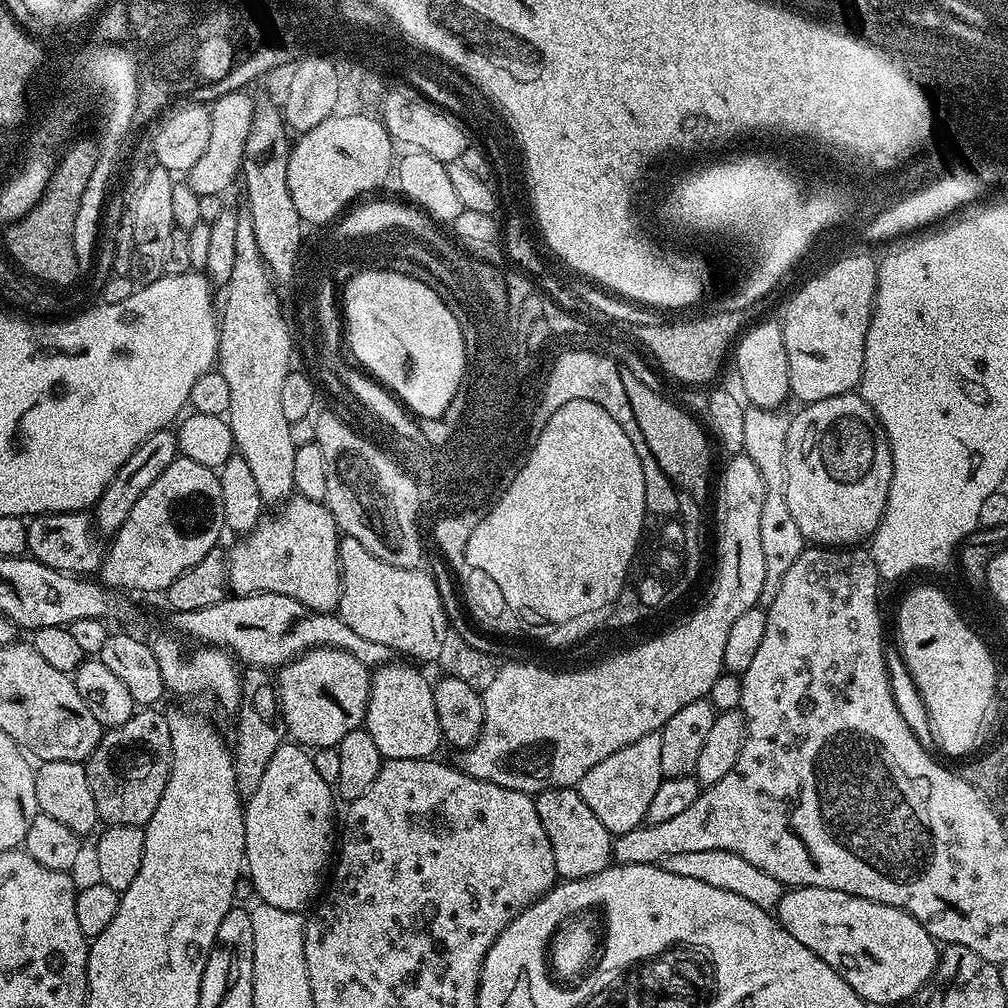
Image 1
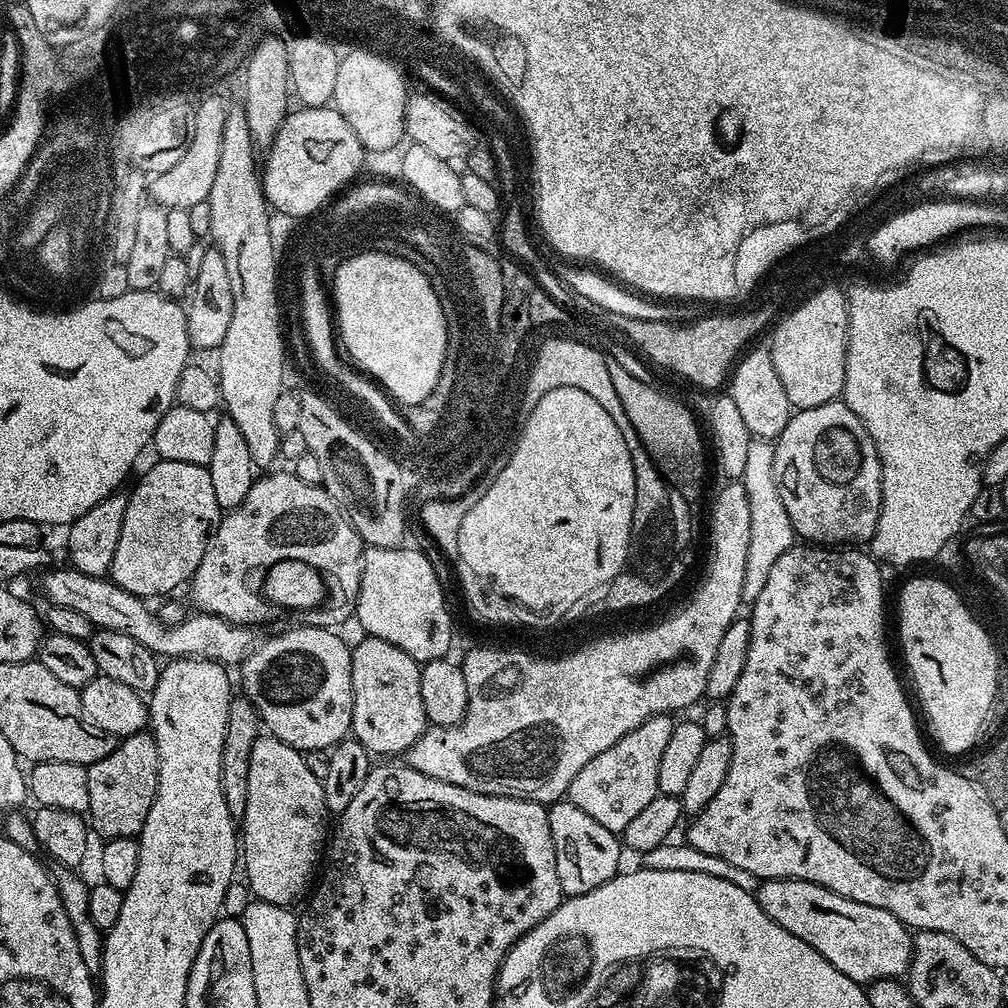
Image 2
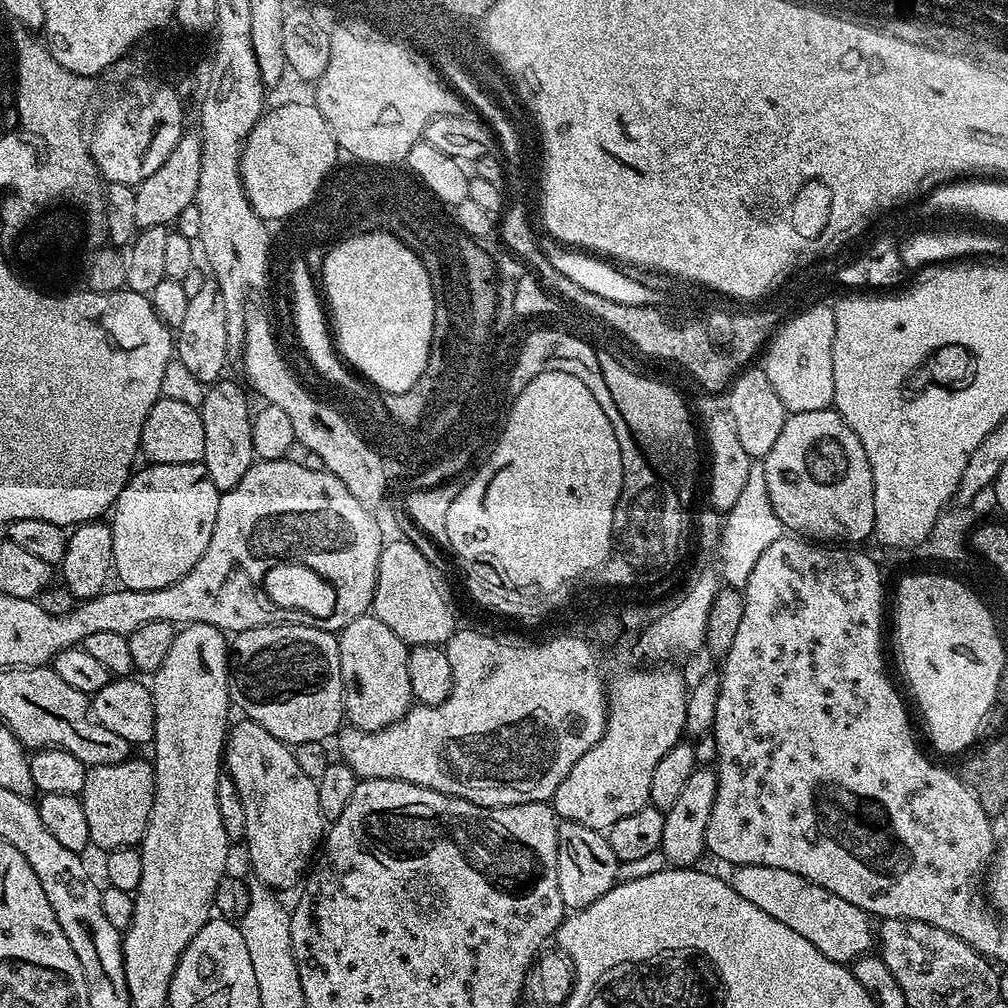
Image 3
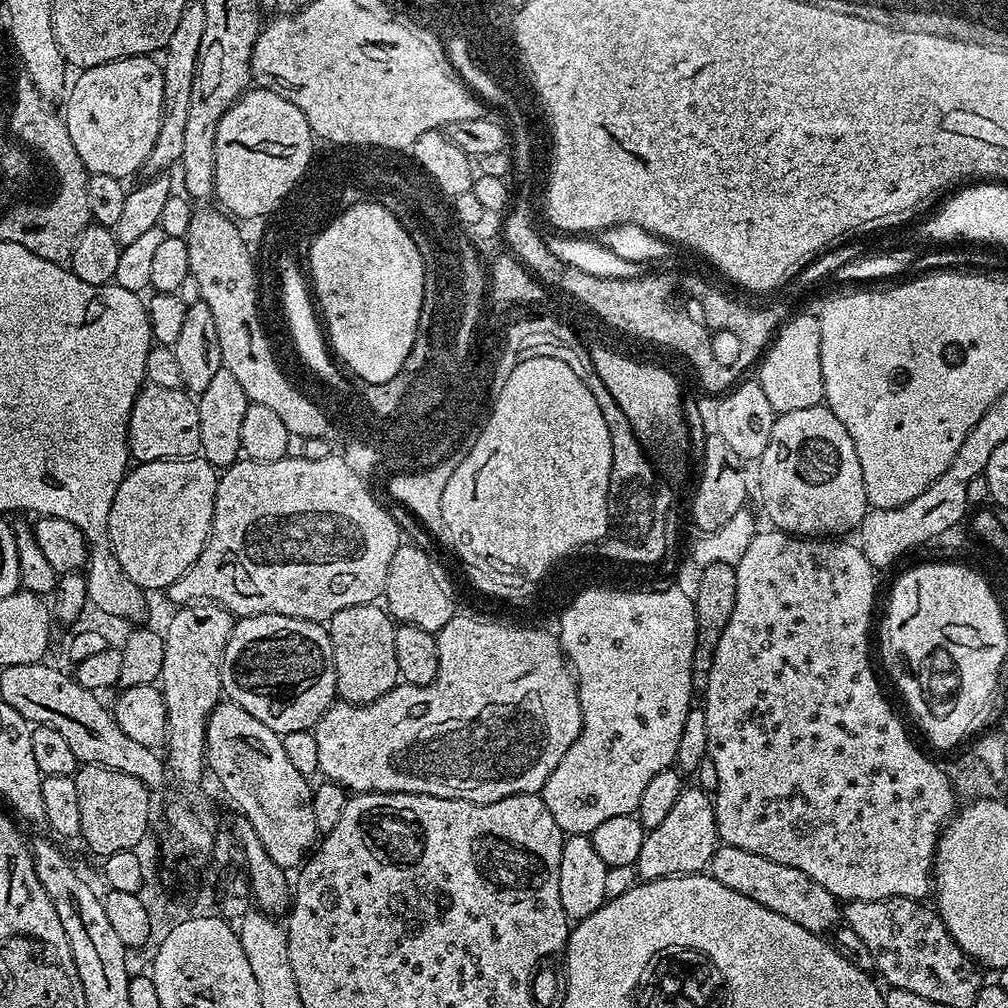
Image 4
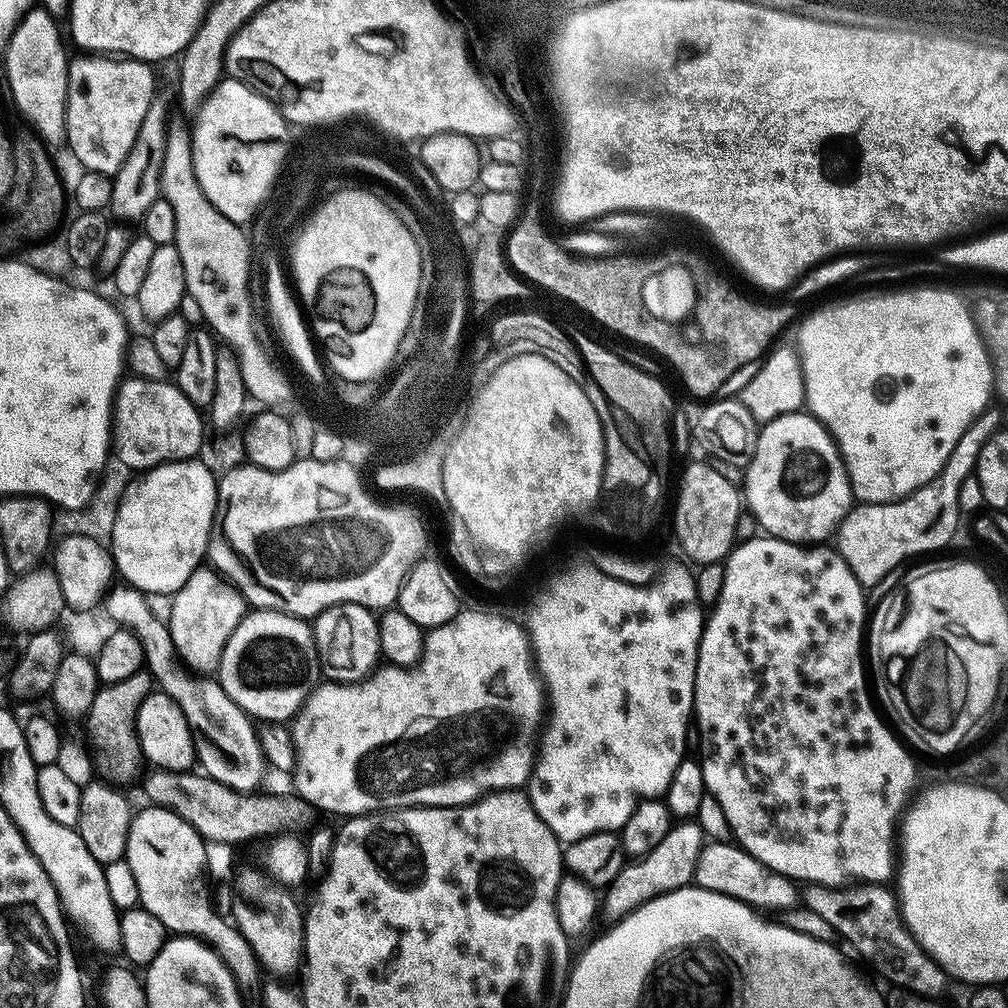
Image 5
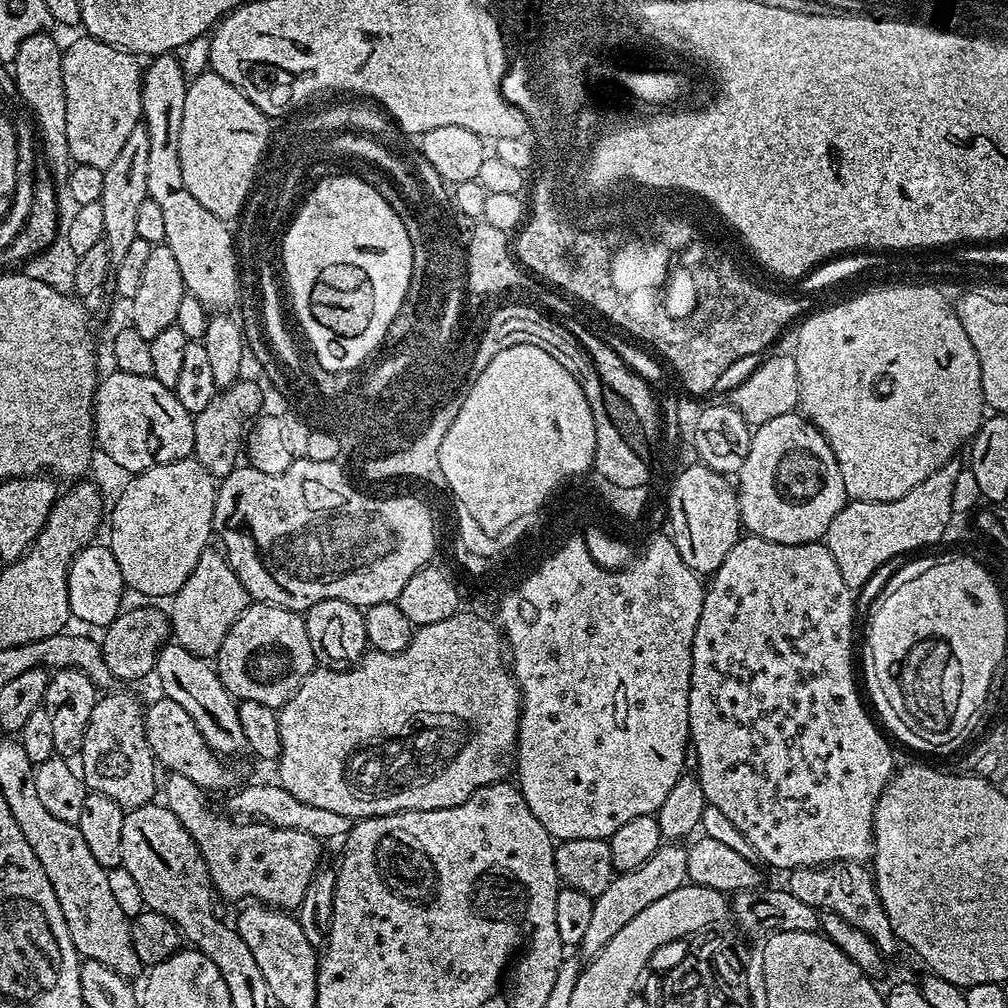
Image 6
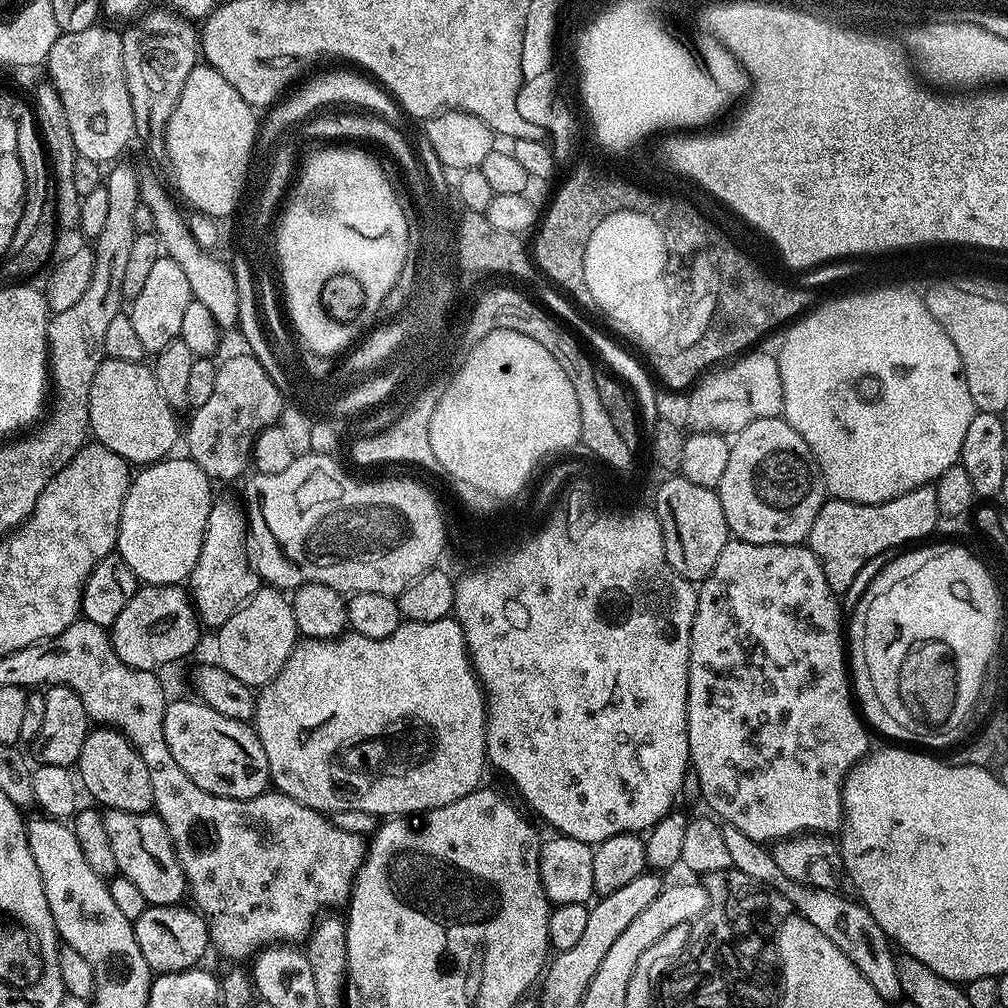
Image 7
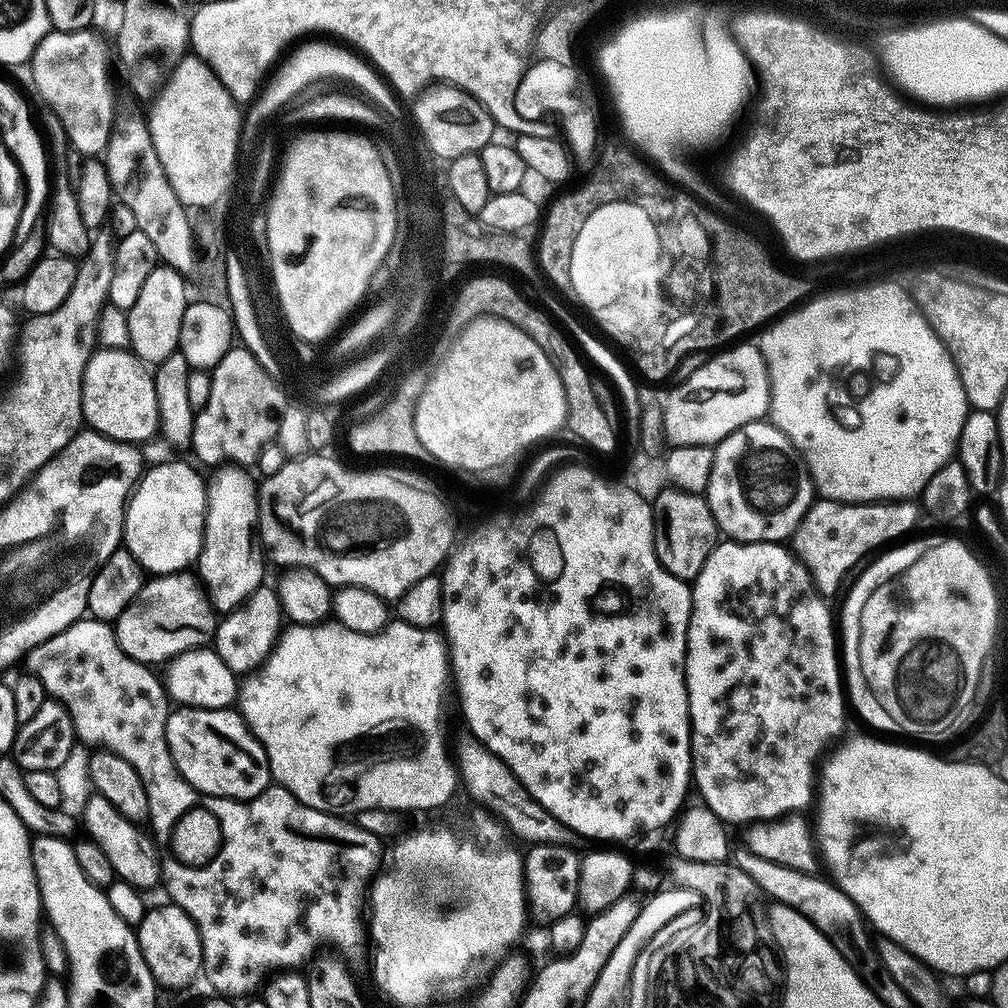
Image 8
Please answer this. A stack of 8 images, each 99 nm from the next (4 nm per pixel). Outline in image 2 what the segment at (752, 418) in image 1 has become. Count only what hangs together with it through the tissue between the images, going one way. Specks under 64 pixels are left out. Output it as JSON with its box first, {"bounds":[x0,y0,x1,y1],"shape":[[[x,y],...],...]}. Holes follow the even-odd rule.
{"bounds":[740,438,796,604],"shape":[[[754,438],[749,453],[746,454],[745,469],[740,479],[747,497],[750,498],[751,510],[751,546],[747,555],[746,582],[743,583],[742,598],[742,602],[746,604],[756,600],[759,591],[766,584],[766,577],[770,574],[774,562],[796,542],[793,524],[774,481],[774,448],[775,445],[769,441]]]}

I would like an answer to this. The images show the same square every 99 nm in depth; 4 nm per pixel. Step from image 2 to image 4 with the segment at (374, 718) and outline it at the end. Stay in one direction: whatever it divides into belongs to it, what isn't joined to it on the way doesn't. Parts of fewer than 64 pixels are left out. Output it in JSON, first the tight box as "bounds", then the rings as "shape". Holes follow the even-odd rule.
{"bounds":[327,603,400,704],"shape":[[[379,603],[359,604],[346,610],[338,610],[331,620],[327,621],[328,637],[332,643],[334,666],[336,667],[336,695],[341,701],[350,704],[375,704],[378,698],[385,696],[395,688],[400,680],[398,654],[394,654],[394,634],[397,625],[391,615]]]}

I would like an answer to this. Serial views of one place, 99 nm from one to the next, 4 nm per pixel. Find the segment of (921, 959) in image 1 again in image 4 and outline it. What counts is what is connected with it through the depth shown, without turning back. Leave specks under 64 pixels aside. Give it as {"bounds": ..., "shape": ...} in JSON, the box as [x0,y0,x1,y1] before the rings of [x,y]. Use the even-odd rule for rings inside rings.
{"bounds":[710,843,842,933],"shape":[[[721,843],[717,847],[712,855],[710,875],[722,886],[766,906],[766,910],[774,910],[774,914],[782,914],[782,918],[794,922],[806,932],[831,933],[842,916],[842,908],[836,897],[815,884],[809,876],[802,874],[802,870],[782,866],[762,854],[754,854],[738,846]]]}

